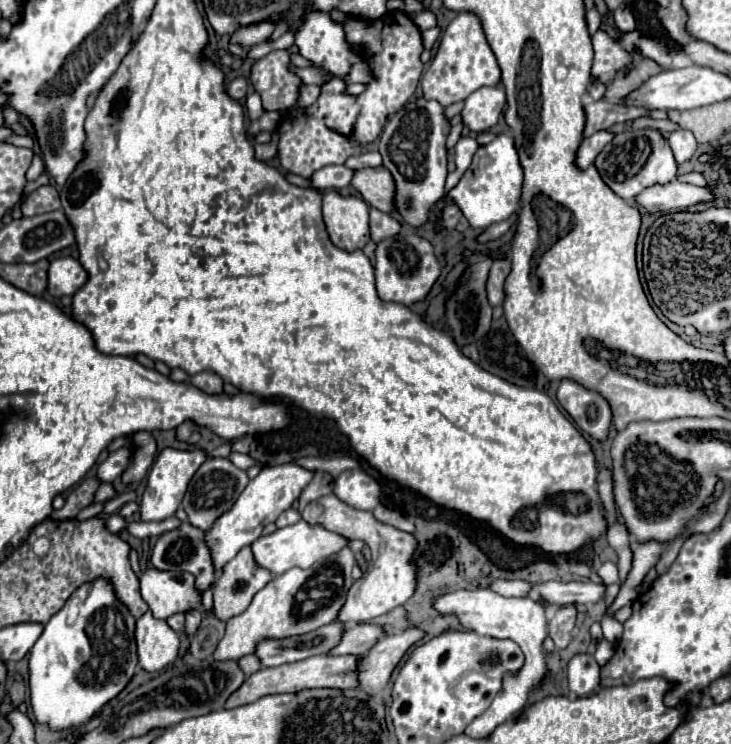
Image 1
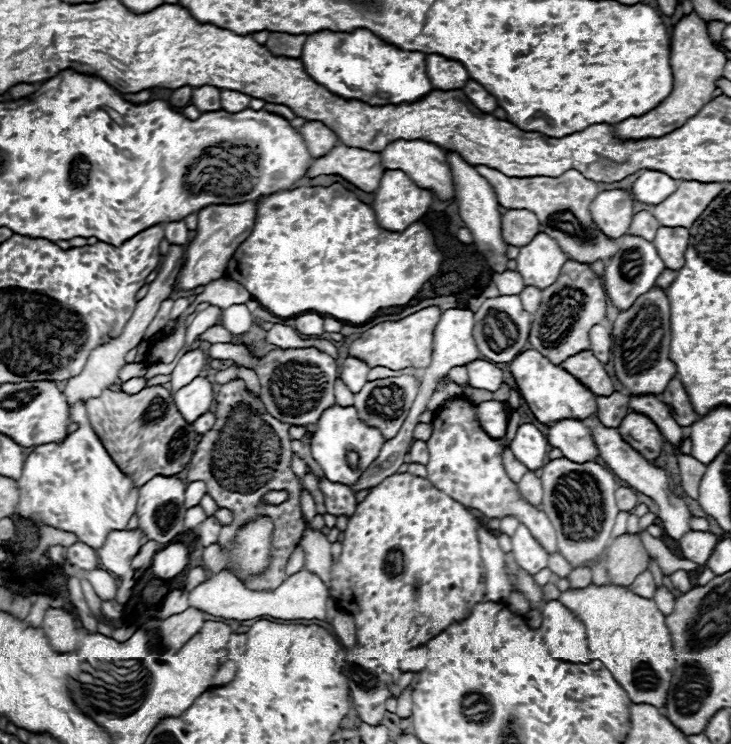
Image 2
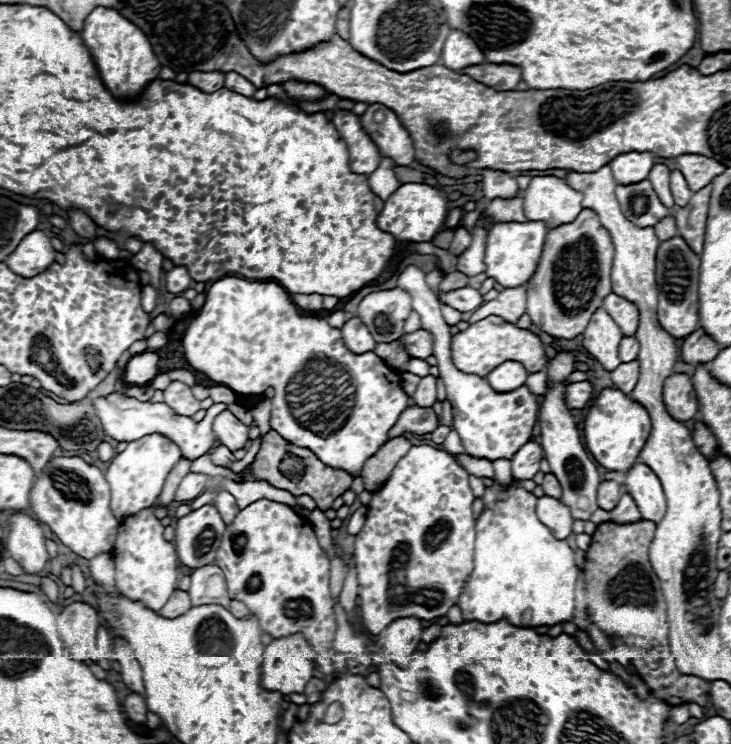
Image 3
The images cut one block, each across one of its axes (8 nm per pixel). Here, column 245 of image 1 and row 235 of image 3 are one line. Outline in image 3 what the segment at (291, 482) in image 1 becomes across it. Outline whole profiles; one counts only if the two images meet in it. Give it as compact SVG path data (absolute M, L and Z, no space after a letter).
M506 222L496 224L488 234L488 246L486 246L486 274L494 278L504 288L518 288L530 282L534 276L534 270L538 268L544 244L546 244L548 228L544 222Z

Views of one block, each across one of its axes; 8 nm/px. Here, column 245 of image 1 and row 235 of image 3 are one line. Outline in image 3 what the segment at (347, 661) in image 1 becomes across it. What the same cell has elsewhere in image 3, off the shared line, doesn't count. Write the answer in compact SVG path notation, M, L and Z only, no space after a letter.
M712 182L702 190L694 192L688 206L678 208L674 212L678 234L690 244L696 254L704 250L704 234L706 234L706 218L708 218L708 204L712 194Z

